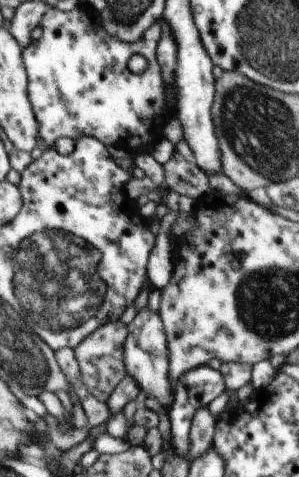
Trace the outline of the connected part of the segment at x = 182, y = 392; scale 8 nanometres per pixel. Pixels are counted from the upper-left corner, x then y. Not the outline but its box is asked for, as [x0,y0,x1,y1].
[165,365,225,459]

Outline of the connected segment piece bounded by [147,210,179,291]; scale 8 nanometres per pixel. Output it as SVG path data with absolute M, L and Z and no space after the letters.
M169 211L159 219L159 227L155 239L155 250L151 250L151 258L147 261L147 280L151 286L161 289L171 280L174 269L173 252L170 251L168 235L172 224L177 220L177 211Z

